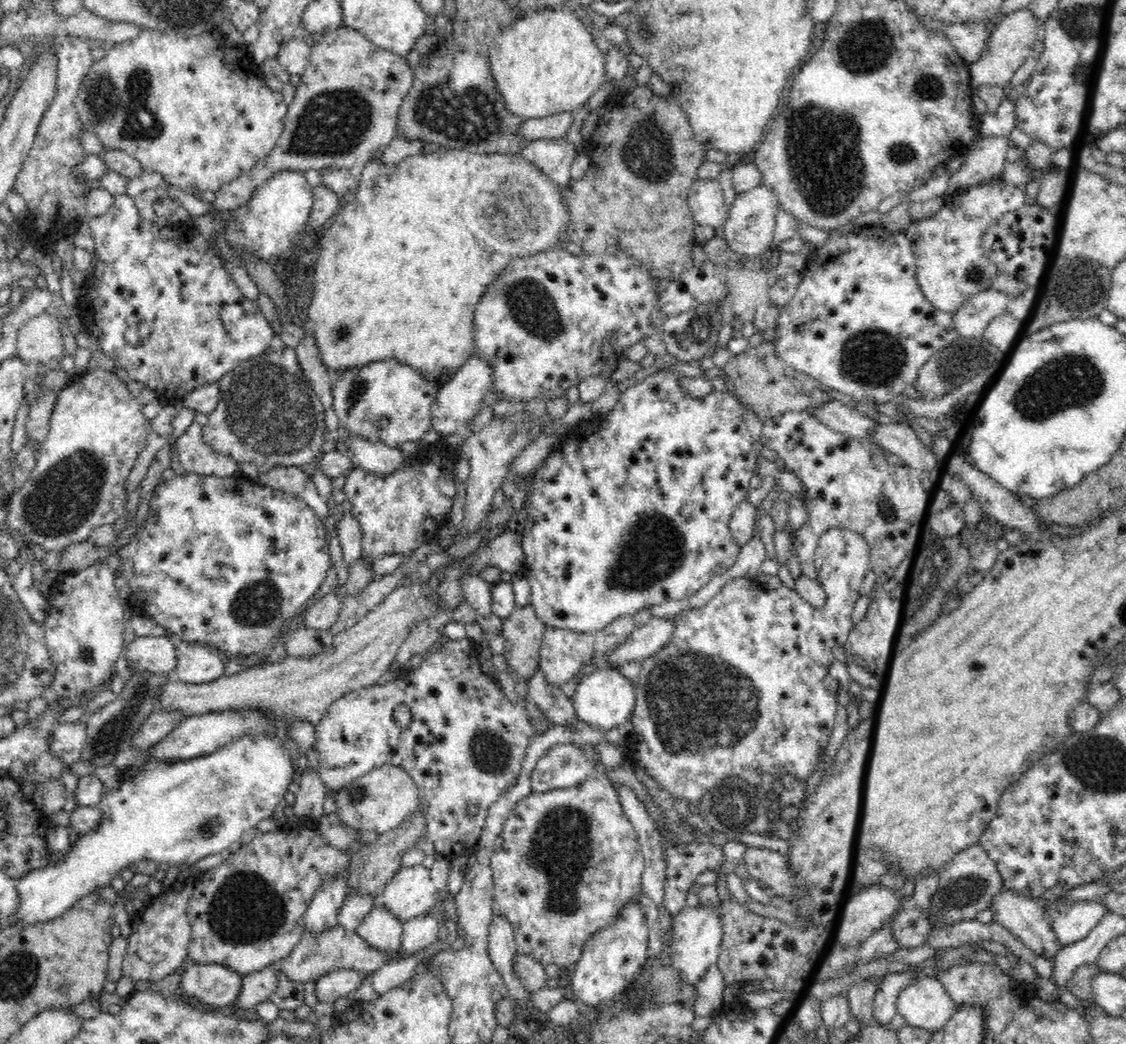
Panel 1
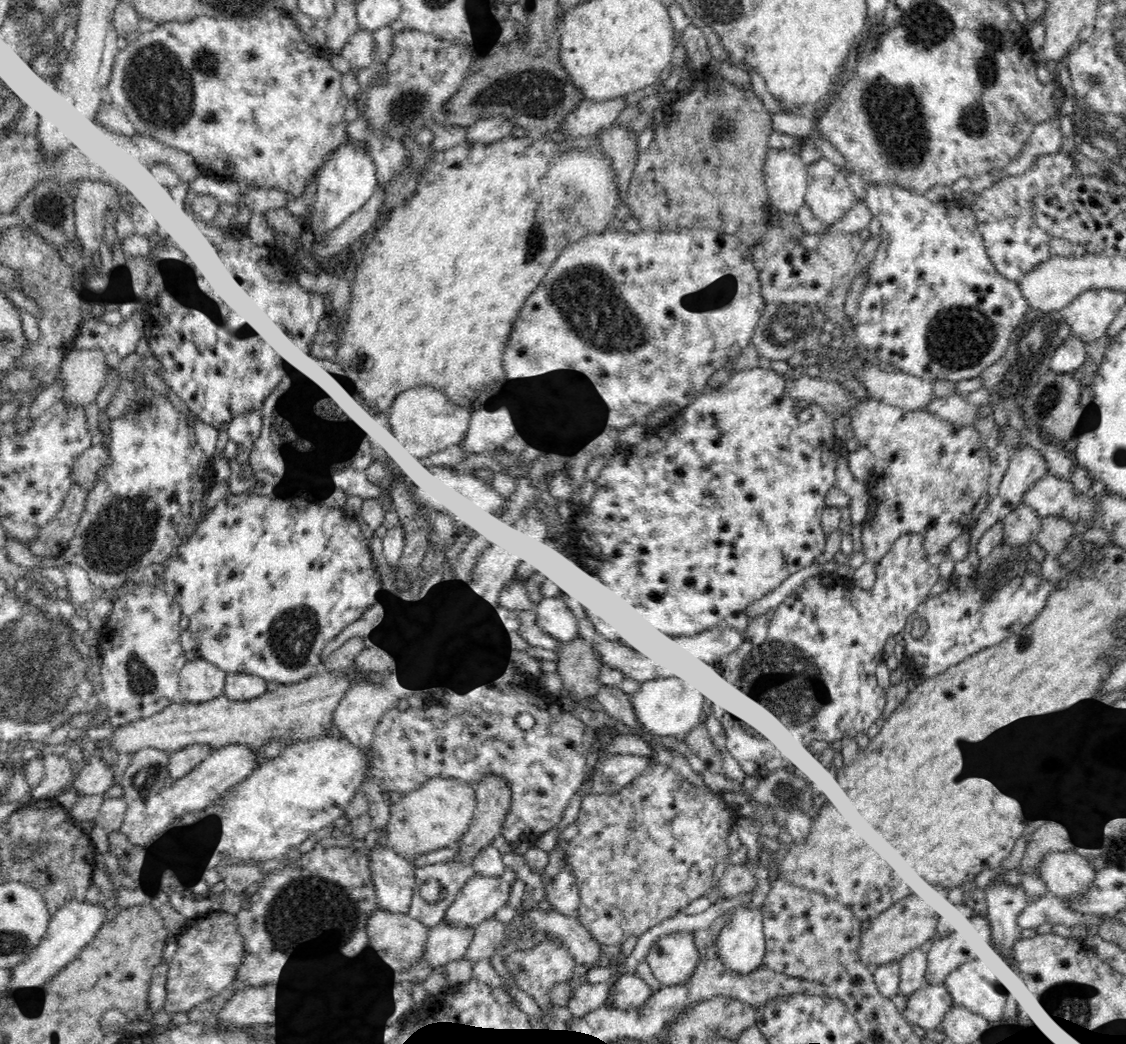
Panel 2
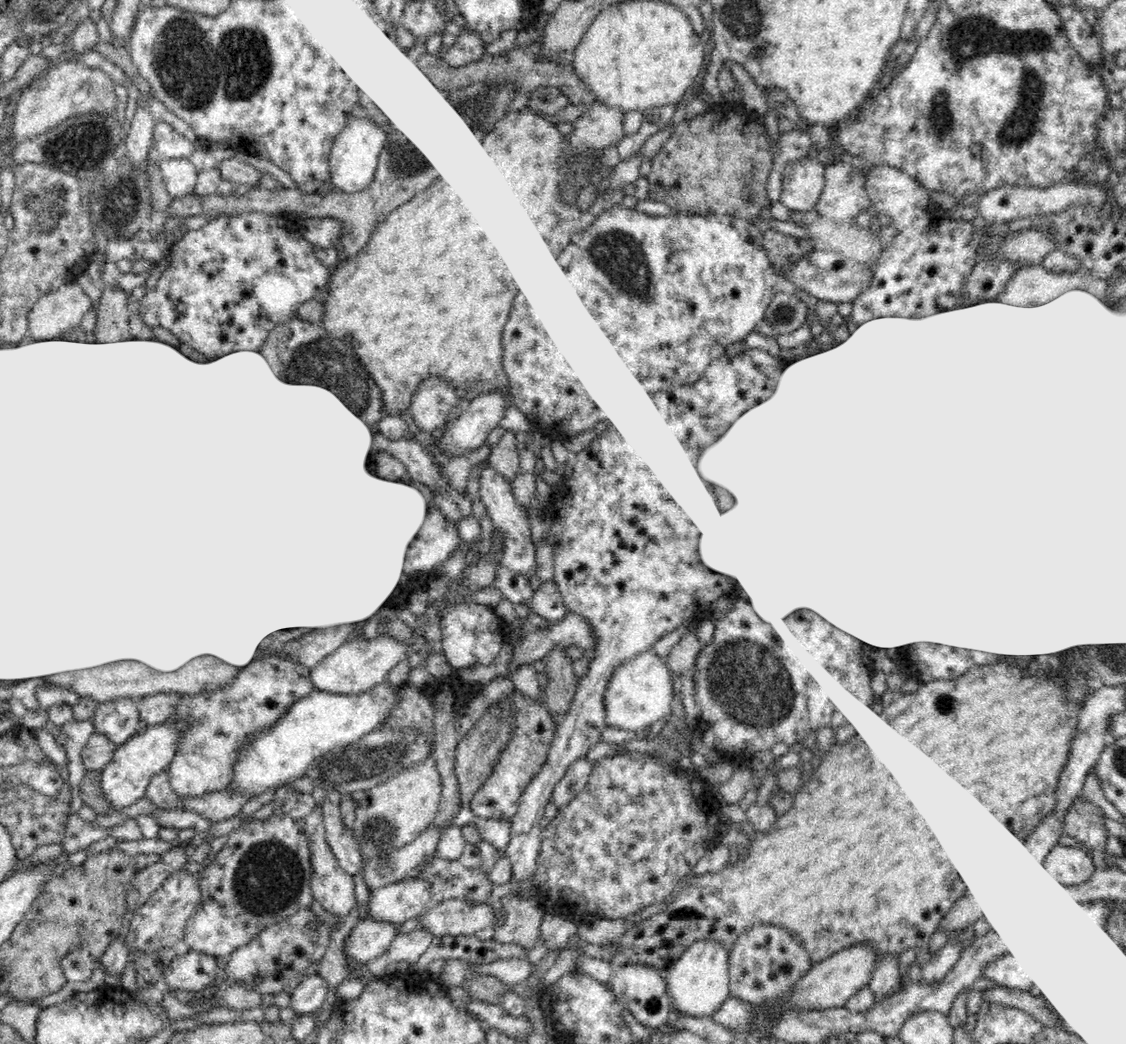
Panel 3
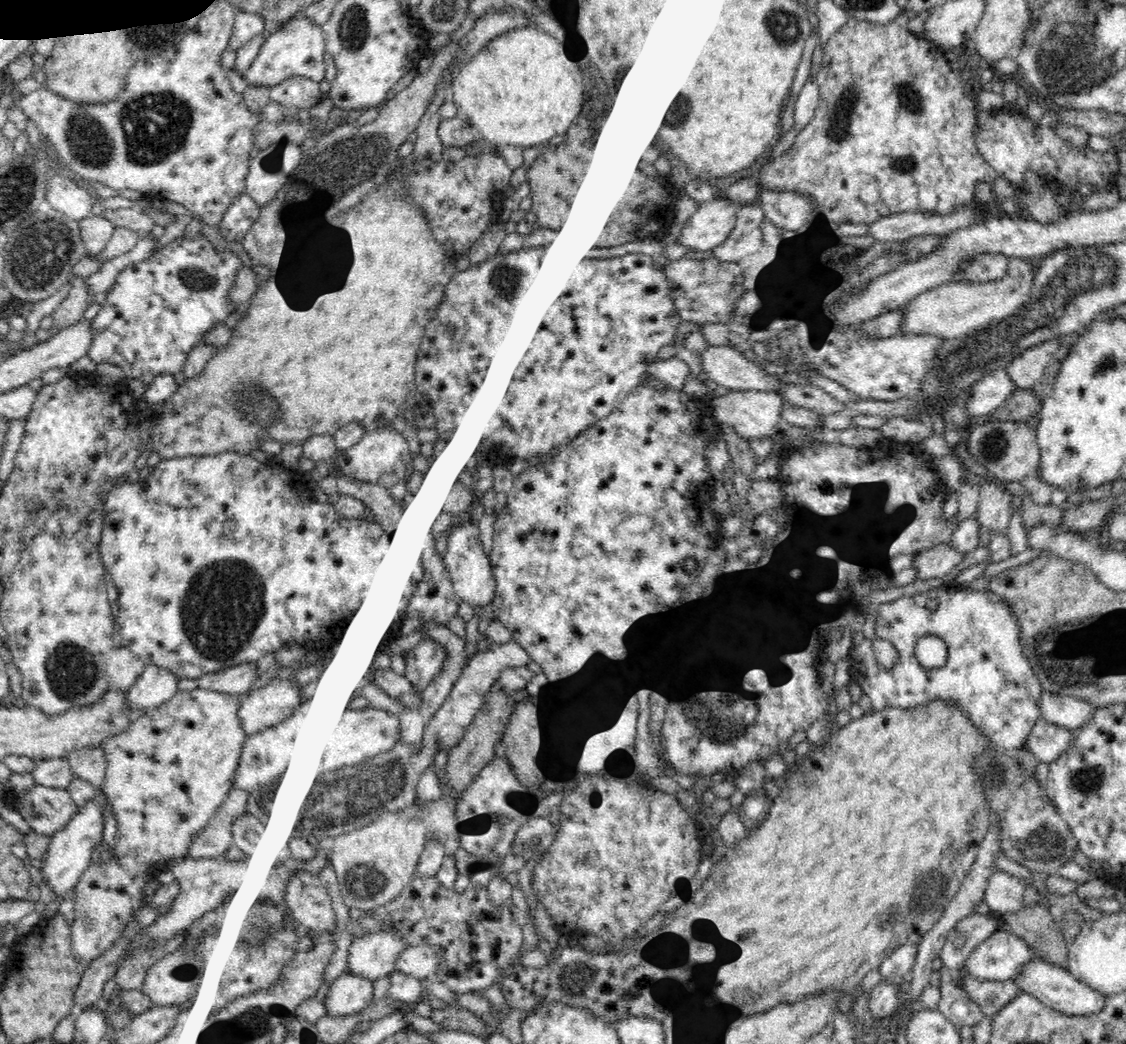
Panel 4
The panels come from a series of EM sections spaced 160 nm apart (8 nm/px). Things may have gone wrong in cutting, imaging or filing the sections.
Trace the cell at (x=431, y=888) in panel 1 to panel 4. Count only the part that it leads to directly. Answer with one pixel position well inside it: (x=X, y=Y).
(x=372, y=956)

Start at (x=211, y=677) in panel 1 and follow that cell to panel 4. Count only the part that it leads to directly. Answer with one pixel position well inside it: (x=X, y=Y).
(x=156, y=687)

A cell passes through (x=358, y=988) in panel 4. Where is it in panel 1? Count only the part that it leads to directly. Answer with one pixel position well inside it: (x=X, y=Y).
(x=380, y=929)

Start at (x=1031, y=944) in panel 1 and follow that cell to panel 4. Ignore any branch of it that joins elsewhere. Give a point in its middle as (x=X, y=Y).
(x=1004, y=894)

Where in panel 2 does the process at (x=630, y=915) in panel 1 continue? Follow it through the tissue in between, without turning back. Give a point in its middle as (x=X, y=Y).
(x=673, y=959)

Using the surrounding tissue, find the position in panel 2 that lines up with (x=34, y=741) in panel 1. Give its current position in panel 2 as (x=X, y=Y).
(x=88, y=763)

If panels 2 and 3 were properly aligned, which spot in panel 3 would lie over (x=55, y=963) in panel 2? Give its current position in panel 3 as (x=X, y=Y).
(x=29, y=896)

